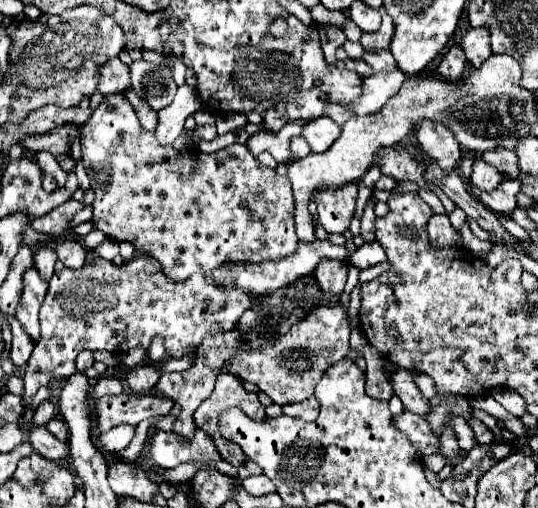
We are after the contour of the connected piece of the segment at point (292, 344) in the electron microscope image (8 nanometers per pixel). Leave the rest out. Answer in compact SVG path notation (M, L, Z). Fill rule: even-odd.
M301 276L293 282L289 282L287 286L279 288L275 294L267 294L267 298L259 298L259 302L255 302L255 306L251 306L251 308L261 308L261 312L273 312L273 310L281 308L283 298L287 296L287 288L305 290L305 288L313 286L319 290L319 298L315 298L315 302L319 302L319 306L315 306L315 310L307 310L305 320L299 320L295 326L291 326L291 330L287 334L279 336L273 344L263 344L261 348L249 348L247 332L241 332L237 326L231 330L219 330L219 334L211 334L211 336L203 338L201 346L197 348L197 358L189 370L169 372L159 378L159 382L155 384L155 392L171 398L173 402L177 402L181 406L179 420L173 426L175 434L181 434L187 438L193 436L193 432L195 432L193 412L203 402L203 398L209 398L209 390L213 388L217 374L221 374L221 370L227 370L233 376L239 376L241 380L257 384L261 392L271 396L273 402L281 404L281 406L291 404L291 402L303 402L305 398L313 396L315 386L321 380L321 376L327 372L327 368L333 366L335 362L339 362L341 358L345 358L351 350L349 348L351 328L349 328L347 310L343 308L341 298L337 298L335 300L337 304L331 306L333 294L325 294L323 288L319 284L315 284L313 280L315 280L313 276Z

